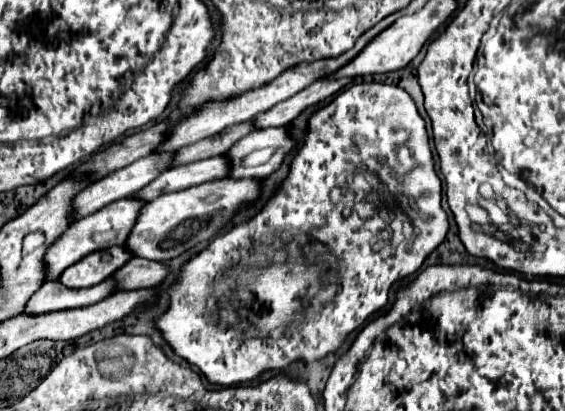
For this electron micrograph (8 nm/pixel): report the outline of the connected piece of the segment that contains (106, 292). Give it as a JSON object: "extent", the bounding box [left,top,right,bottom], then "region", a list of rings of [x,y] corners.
{"extent":[25,279,113,315],"region":[[[105,279],[99,285],[87,287],[87,289],[69,289],[61,285],[59,281],[43,283],[31,299],[25,305],[27,315],[41,315],[41,313],[53,313],[53,311],[65,311],[73,307],[89,307],[93,303],[99,303],[101,299],[109,297],[113,293],[113,281]]]}

